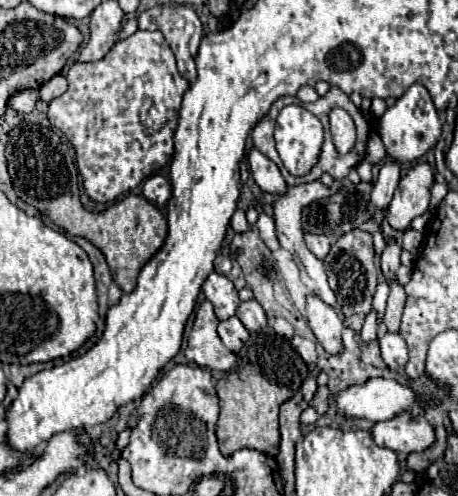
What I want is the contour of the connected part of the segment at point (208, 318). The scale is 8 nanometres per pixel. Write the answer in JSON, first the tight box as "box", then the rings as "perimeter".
{"box":[184,300,236,372],"perimeter":[[[204,300],[196,310],[184,356],[190,362],[196,362],[200,368],[228,372],[236,364],[236,354],[222,346],[222,340],[216,334],[216,326],[218,318],[214,314],[214,308],[208,300]]]}

